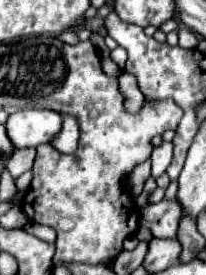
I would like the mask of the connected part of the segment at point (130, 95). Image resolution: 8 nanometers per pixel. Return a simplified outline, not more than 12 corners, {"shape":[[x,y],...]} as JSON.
{"shape":[[129,73],[118,77],[125,108],[135,114],[145,99]]}

